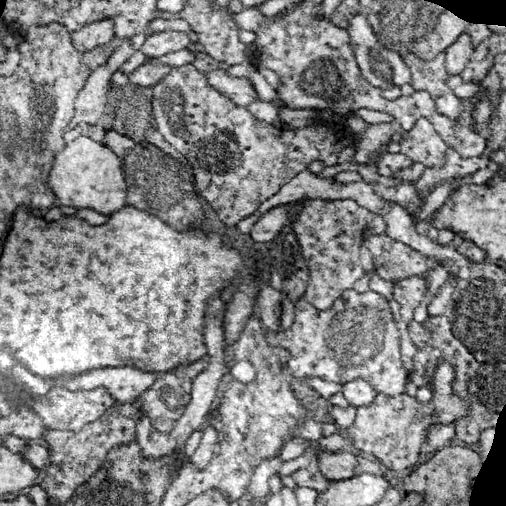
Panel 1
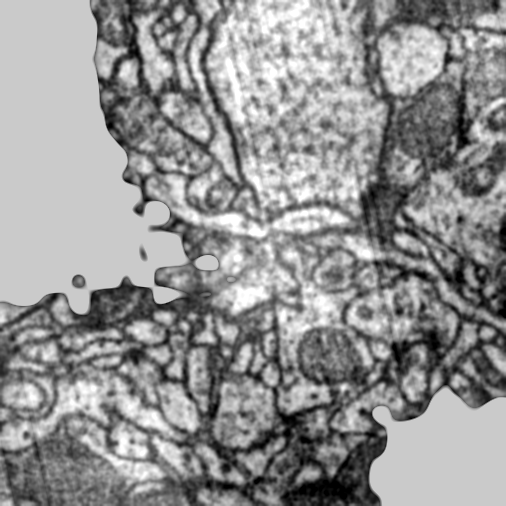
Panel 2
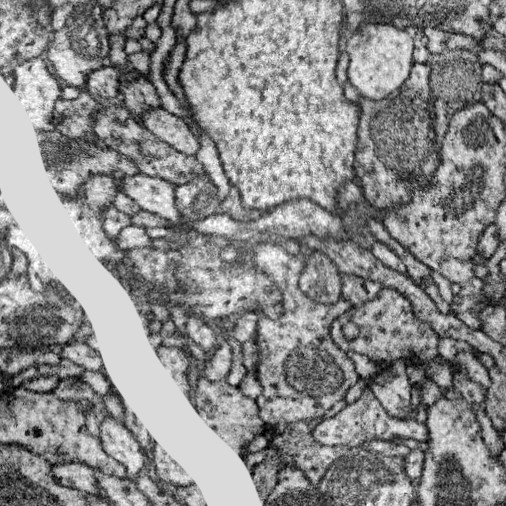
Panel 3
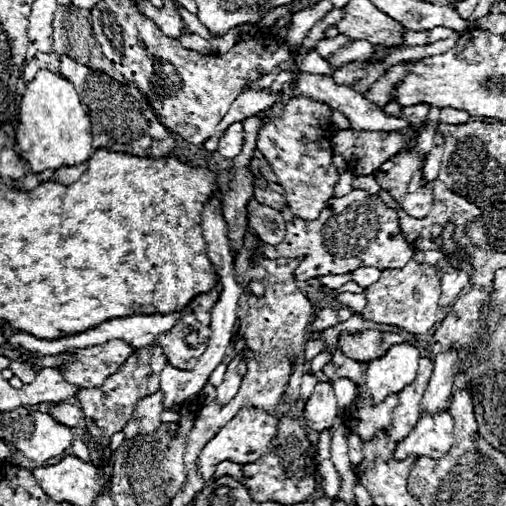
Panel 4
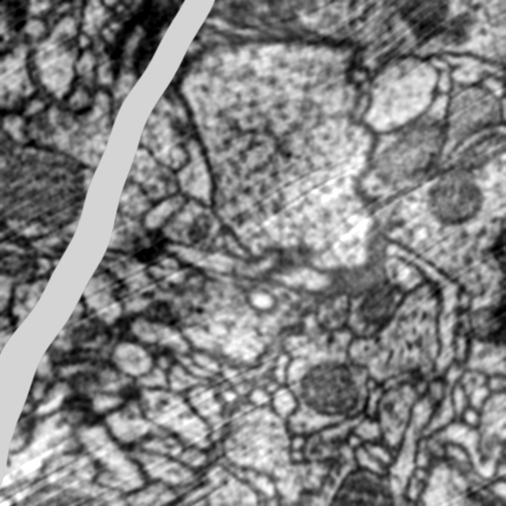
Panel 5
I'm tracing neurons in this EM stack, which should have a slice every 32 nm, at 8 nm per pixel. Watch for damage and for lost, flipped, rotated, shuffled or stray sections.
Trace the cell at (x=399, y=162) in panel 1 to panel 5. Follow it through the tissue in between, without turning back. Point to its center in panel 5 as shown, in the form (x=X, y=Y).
(x=475, y=385)

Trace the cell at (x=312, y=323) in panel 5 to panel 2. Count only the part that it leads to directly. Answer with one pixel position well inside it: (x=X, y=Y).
(x=321, y=360)

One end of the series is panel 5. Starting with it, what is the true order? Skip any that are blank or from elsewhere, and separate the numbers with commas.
5, 1, 4, 2, 3

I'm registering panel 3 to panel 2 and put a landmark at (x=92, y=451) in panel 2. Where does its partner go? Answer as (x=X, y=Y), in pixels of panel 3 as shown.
(x=31, y=480)

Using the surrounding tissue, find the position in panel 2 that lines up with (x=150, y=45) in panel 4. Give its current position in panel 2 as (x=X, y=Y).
(x=502, y=163)

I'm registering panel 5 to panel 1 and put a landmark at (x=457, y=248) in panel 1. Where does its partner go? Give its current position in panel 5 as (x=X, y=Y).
(x=412, y=475)

